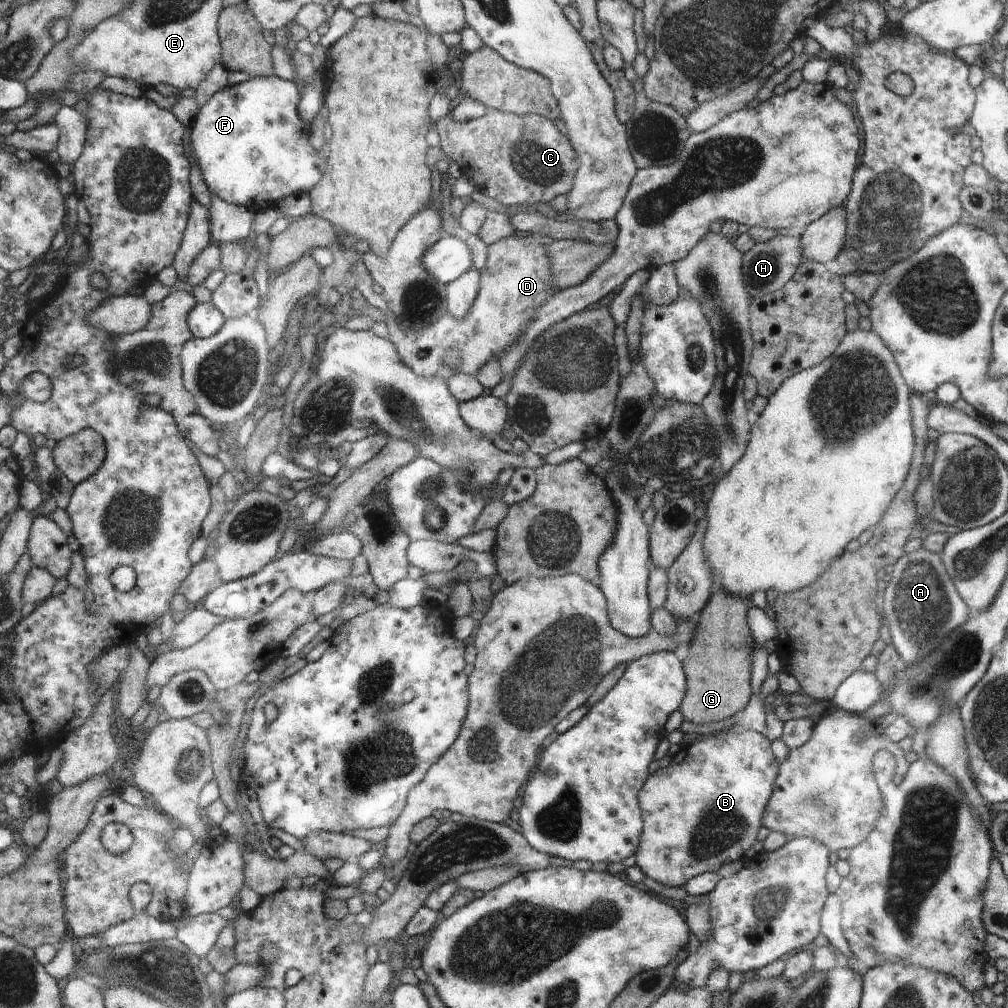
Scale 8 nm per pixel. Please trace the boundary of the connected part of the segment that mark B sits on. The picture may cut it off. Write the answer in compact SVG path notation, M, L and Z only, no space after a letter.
M750 730L732 732L719 732L713 738L698 738L691 746L683 751L683 755L673 759L668 766L656 770L650 776L650 784L646 784L646 792L642 792L642 808L646 808L646 836L642 836L642 848L638 848L636 864L643 871L645 876L657 885L662 884L670 887L681 886L688 883L703 873L716 873L725 863L736 860L743 860L745 852L756 842L757 833L761 827L761 820L764 818L765 809L768 807L769 800L773 795L773 785L776 783L777 776L780 774L780 766L776 763L770 742L764 738L762 733Z

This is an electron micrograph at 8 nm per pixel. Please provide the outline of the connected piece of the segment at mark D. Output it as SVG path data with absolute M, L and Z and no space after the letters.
M514 234L509 238L497 241L488 247L488 262L486 268L479 272L479 294L469 309L468 315L463 320L454 319L449 312L440 316L434 324L430 324L422 331L409 331L404 333L398 329L395 319L390 316L385 321L389 337L396 348L403 363L414 370L417 375L426 377L428 380L433 377L440 377L444 382L448 381L455 373L456 369L451 369L444 363L445 353L455 351L461 357L460 372L475 375L476 372L493 356L498 358L501 354L519 338L526 324L531 322L537 309L546 303L556 292L550 287L549 259L544 245L538 244L532 234Z

